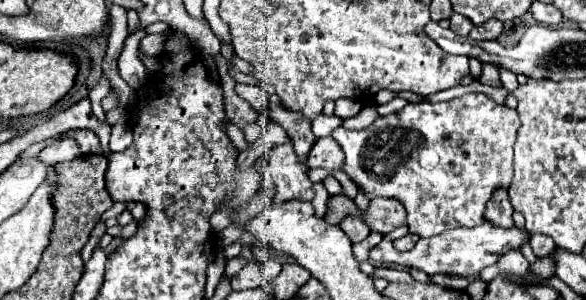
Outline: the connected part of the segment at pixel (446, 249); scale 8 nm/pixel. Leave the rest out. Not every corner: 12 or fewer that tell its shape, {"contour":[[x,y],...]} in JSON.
{"contour":[[454,228],[410,252],[382,240],[370,260],[478,276],[530,240],[524,228]]}

